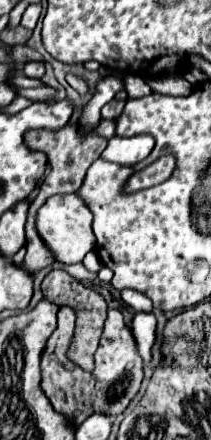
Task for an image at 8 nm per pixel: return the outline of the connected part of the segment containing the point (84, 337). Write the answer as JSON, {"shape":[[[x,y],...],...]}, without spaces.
{"shape":[[[52,270],[50,274],[46,274],[46,278],[42,280],[42,294],[44,294],[44,300],[48,300],[56,306],[70,306],[76,312],[76,334],[68,348],[68,358],[84,370],[94,370],[94,352],[98,348],[98,340],[100,340],[104,320],[106,320],[104,298],[98,292],[94,292],[92,288],[80,284],[76,278],[72,278],[64,270]]]}

